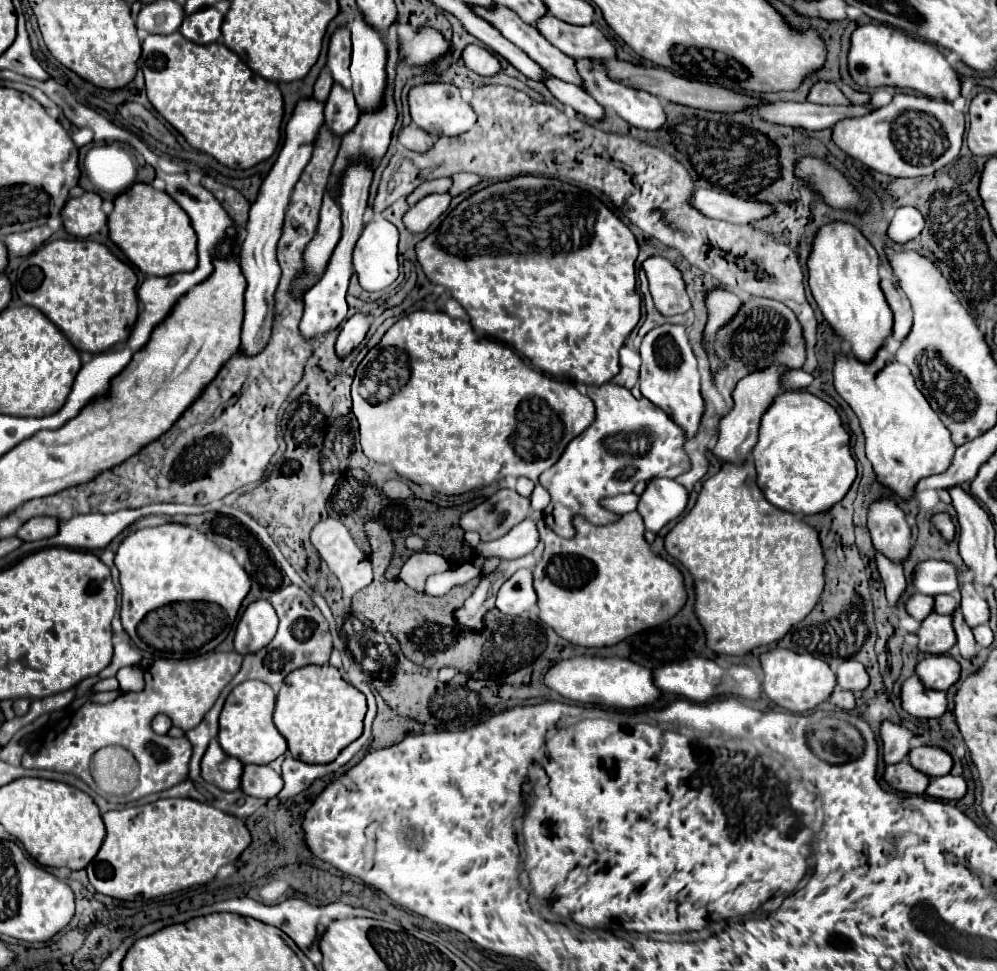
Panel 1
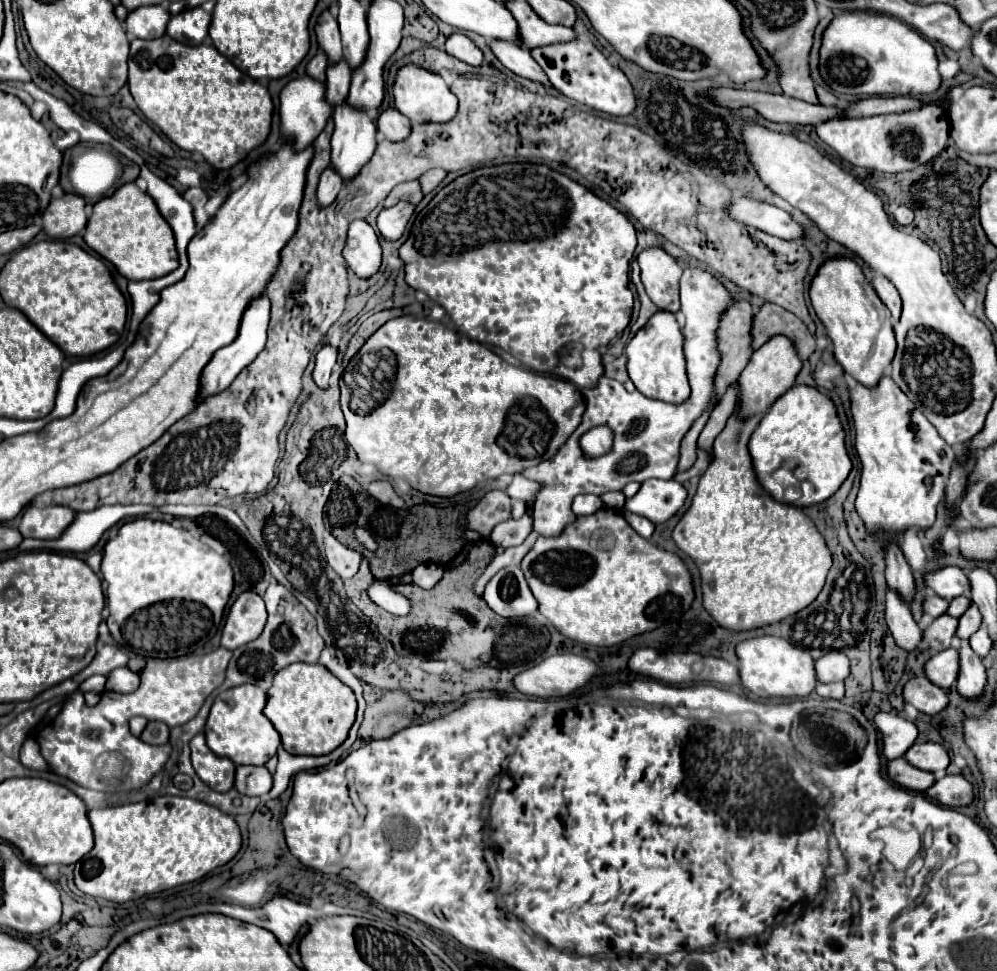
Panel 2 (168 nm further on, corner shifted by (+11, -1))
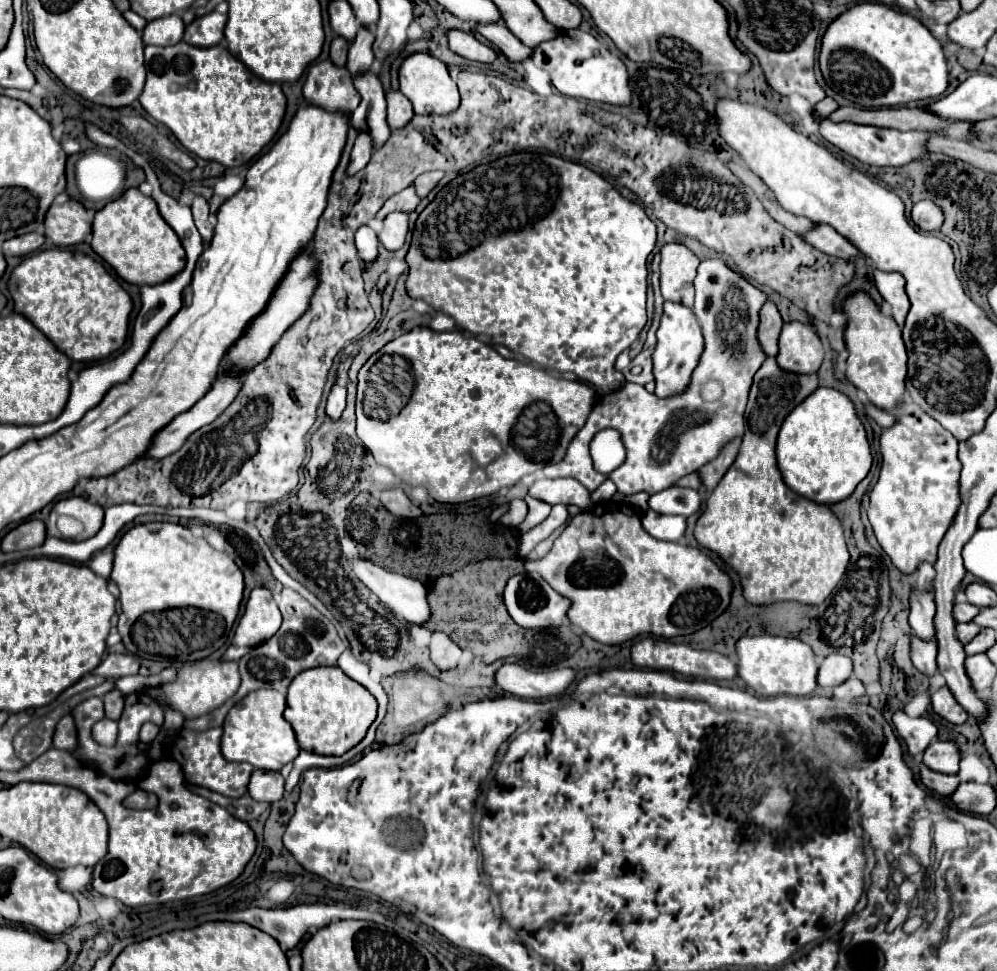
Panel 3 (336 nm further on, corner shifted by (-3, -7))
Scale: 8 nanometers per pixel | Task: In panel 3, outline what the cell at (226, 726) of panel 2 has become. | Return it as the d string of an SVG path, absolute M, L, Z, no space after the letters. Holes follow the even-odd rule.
M257 689L233 705L223 723L221 753L227 761L245 761L256 769L281 771L283 765L295 759L299 753L295 733L291 725L283 719L285 695L273 689Z

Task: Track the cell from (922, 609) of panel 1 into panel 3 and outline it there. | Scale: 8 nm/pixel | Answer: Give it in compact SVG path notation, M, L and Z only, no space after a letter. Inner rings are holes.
M955 603L955 621L971 621L975 615L979 613L979 607L971 605L971 603Z

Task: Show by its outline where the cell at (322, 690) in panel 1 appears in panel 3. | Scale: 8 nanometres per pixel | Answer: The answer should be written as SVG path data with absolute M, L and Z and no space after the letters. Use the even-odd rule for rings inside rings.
M339 667L307 669L289 685L285 719L291 723L299 747L315 751L317 755L343 755L363 739L375 717L375 697L363 685L349 679Z

